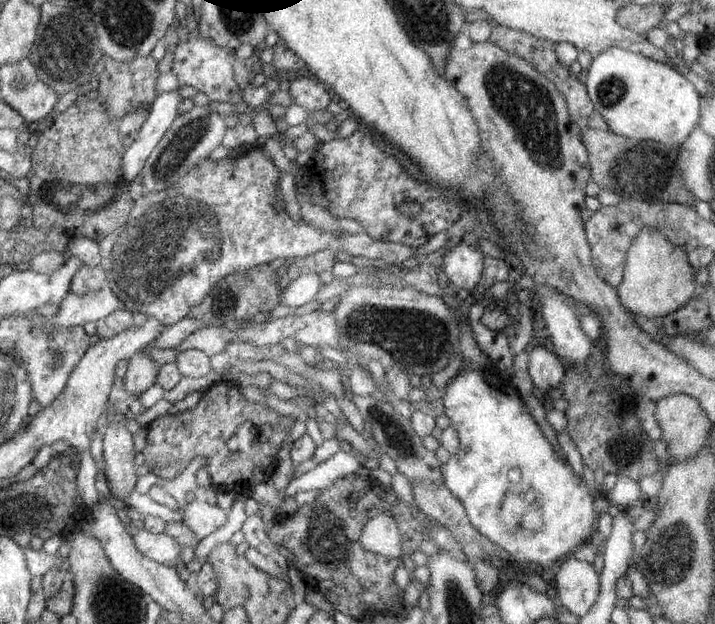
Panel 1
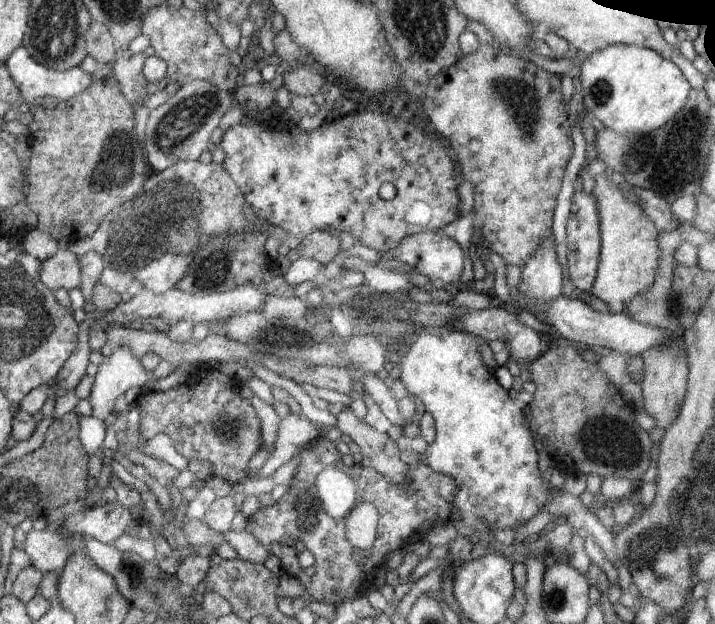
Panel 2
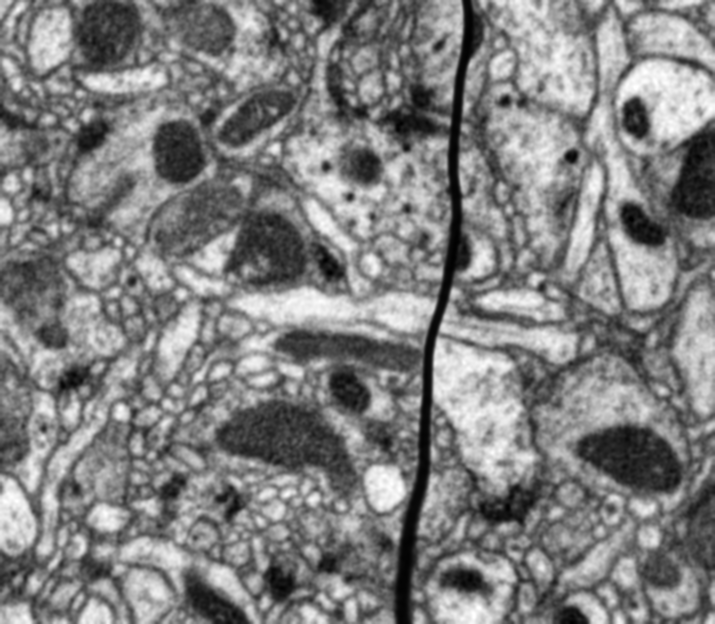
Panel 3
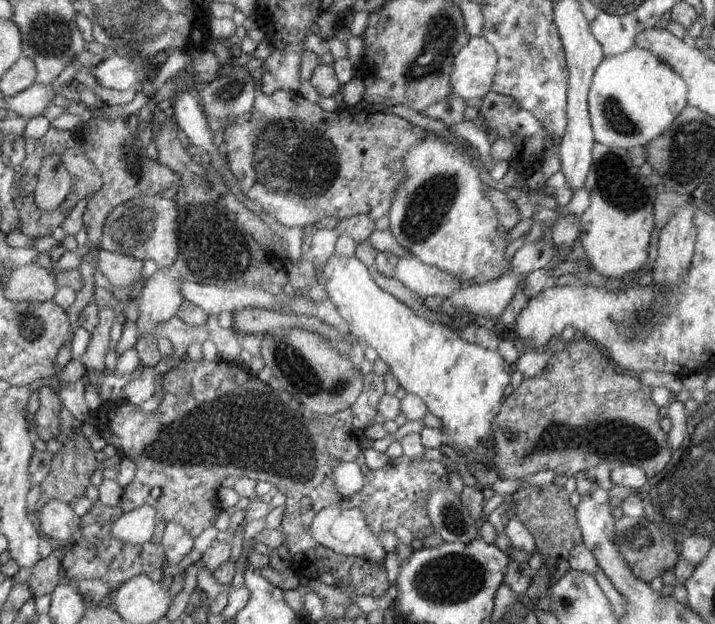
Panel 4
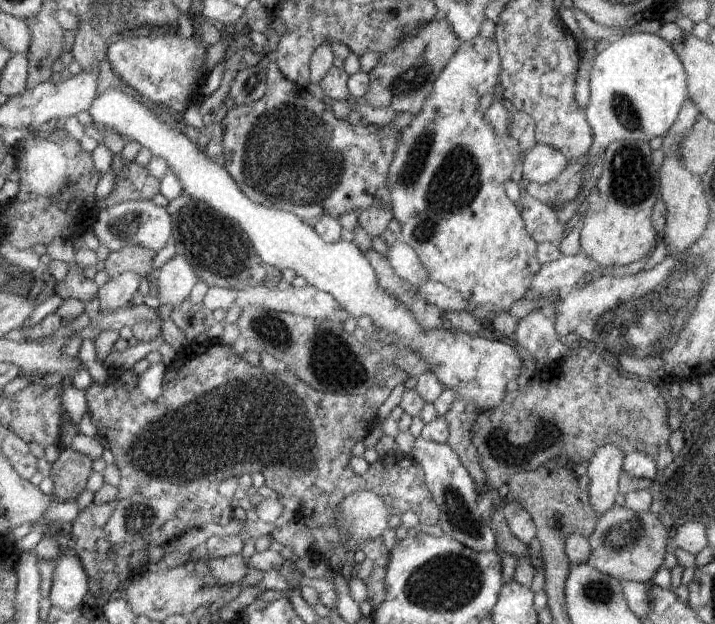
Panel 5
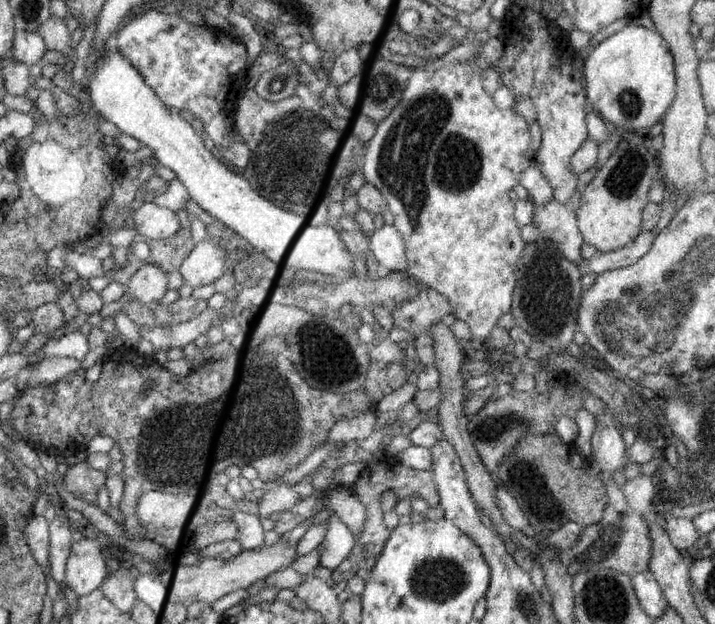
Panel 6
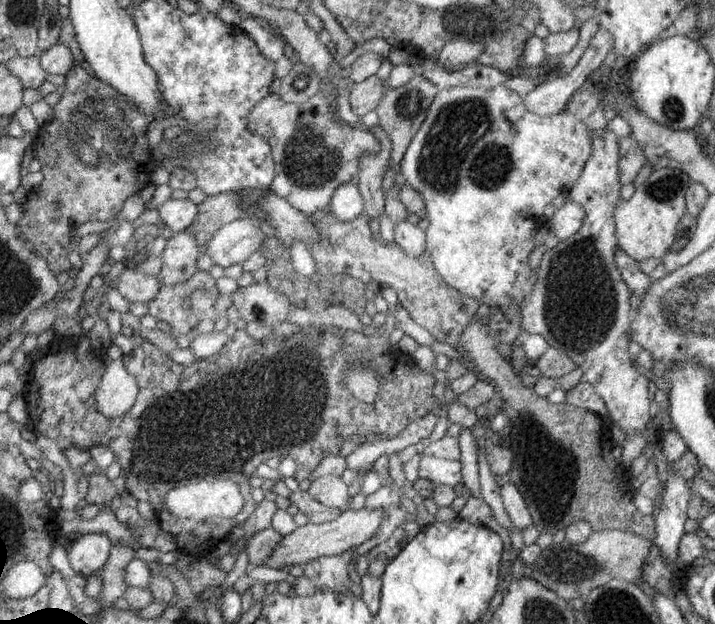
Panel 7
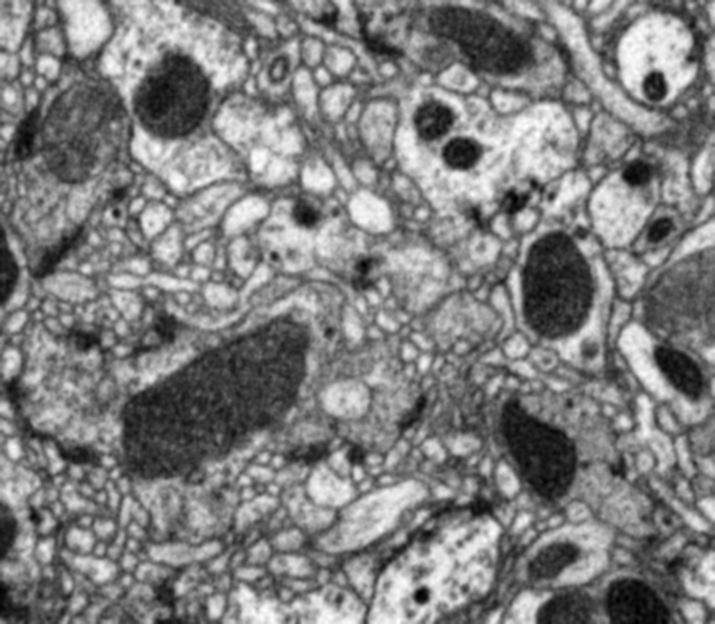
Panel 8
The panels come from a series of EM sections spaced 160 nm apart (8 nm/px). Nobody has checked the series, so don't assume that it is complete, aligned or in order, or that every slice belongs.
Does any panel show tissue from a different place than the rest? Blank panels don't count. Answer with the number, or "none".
none

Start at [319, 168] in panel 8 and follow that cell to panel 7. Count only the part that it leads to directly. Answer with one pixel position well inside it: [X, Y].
[347, 204]

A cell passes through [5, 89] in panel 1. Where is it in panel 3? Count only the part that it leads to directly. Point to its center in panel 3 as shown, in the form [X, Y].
[119, 85]

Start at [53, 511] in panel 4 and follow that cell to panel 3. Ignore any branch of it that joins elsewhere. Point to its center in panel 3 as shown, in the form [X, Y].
[104, 520]

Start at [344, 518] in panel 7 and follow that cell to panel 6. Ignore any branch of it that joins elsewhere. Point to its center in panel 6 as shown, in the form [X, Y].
[210, 580]

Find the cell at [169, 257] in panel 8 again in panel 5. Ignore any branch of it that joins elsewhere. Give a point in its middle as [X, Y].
[115, 294]

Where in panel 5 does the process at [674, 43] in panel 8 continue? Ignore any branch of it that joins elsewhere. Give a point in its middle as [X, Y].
[638, 85]

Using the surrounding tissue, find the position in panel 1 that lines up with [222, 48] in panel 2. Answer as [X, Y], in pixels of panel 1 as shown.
[230, 59]

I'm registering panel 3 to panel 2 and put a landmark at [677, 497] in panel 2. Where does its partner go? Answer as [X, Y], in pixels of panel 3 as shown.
[698, 525]

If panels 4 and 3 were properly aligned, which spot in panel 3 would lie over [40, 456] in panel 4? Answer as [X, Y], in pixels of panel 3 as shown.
[74, 454]

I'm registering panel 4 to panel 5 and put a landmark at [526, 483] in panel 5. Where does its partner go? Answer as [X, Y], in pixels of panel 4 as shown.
[522, 485]

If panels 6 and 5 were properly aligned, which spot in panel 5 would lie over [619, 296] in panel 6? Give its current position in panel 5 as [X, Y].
[626, 298]

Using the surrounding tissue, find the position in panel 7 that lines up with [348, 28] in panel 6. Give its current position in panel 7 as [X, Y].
[362, 28]

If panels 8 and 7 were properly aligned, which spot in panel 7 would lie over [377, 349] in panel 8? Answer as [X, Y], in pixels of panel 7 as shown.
[396, 356]

